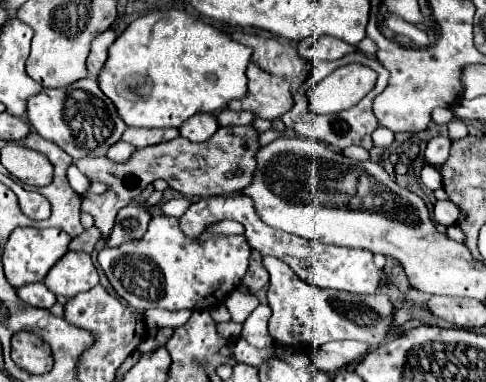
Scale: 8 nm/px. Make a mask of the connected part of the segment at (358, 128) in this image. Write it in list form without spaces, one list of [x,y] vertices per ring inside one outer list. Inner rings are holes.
[[[361,51],[349,53],[349,55],[345,55],[343,59],[337,59],[337,61],[317,61],[313,73],[309,75],[309,79],[299,87],[297,95],[293,97],[293,99],[295,99],[293,109],[287,111],[287,113],[281,117],[281,121],[285,123],[285,127],[293,129],[293,131],[297,133],[297,137],[311,137],[311,139],[317,139],[317,141],[321,141],[321,143],[327,143],[327,145],[339,149],[339,151],[345,149],[345,147],[351,147],[351,145],[361,145],[361,147],[365,147],[365,149],[371,149],[371,147],[373,147],[371,135],[373,135],[373,131],[379,127],[379,123],[377,123],[377,119],[375,119],[375,115],[373,115],[373,111],[371,111],[371,103],[373,103],[373,97],[379,95],[379,93],[387,87],[387,81],[389,81],[389,71],[385,71],[385,67],[383,67],[377,59],[367,57],[367,55],[363,55]],[[351,61],[361,63],[361,65],[367,65],[367,67],[371,67],[371,69],[377,73],[377,83],[375,83],[373,91],[367,93],[367,97],[365,97],[363,101],[359,101],[357,107],[351,107],[349,111],[341,111],[341,113],[337,113],[335,117],[333,117],[333,115],[313,115],[313,113],[309,113],[309,109],[307,109],[307,91],[309,91],[313,85],[317,85],[323,77],[327,77],[335,67],[349,65]]]

